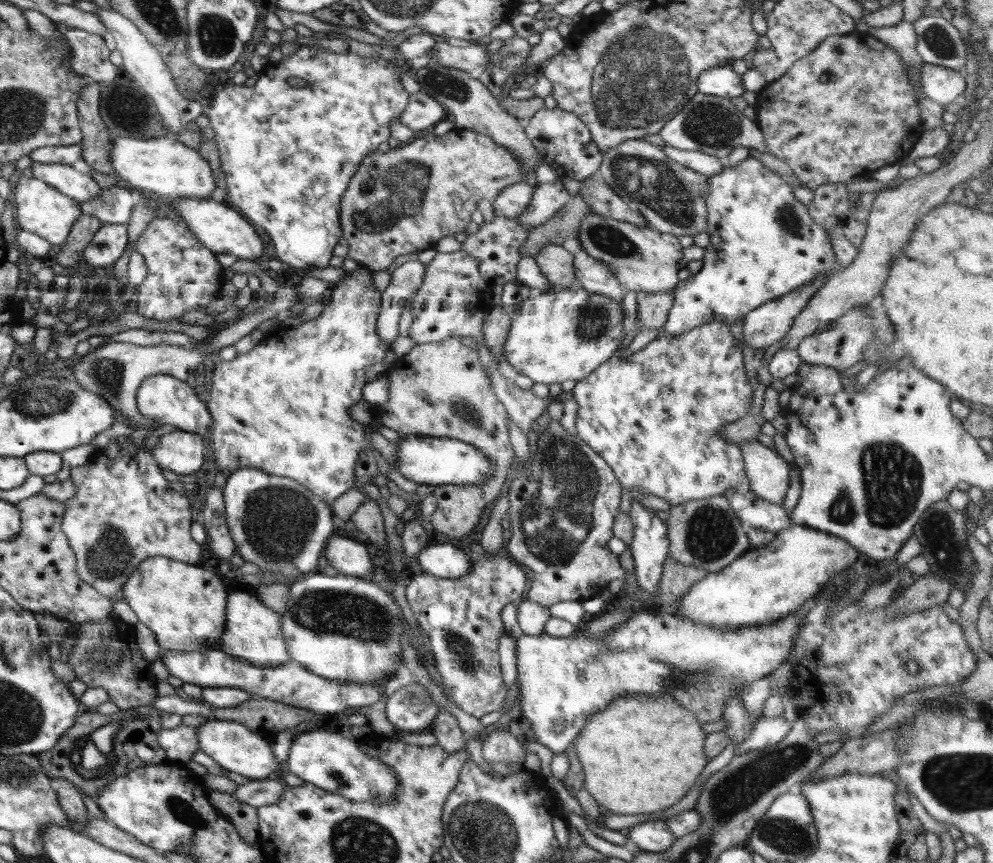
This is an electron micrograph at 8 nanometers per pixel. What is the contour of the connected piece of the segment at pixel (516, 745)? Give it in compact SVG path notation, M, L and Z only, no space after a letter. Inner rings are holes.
M494 730L486 736L482 756L488 764L502 762L523 765L527 752L508 730Z

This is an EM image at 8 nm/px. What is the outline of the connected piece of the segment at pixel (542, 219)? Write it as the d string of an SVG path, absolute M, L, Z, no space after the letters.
M562 177L556 182L539 183L536 185L530 206L524 214L517 217L518 221L520 225L528 227L529 232L540 225L544 226L570 198L571 195L562 183Z

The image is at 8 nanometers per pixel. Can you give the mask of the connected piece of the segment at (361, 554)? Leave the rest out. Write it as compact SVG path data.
M333 532L327 538L324 554L340 574L368 579L374 570L368 550L364 543Z

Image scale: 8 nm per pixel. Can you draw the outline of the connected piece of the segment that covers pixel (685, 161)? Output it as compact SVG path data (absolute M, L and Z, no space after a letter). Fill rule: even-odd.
M670 145L661 146L661 149L667 158L709 177L721 173L726 164L723 158L710 156L698 150L680 150Z

